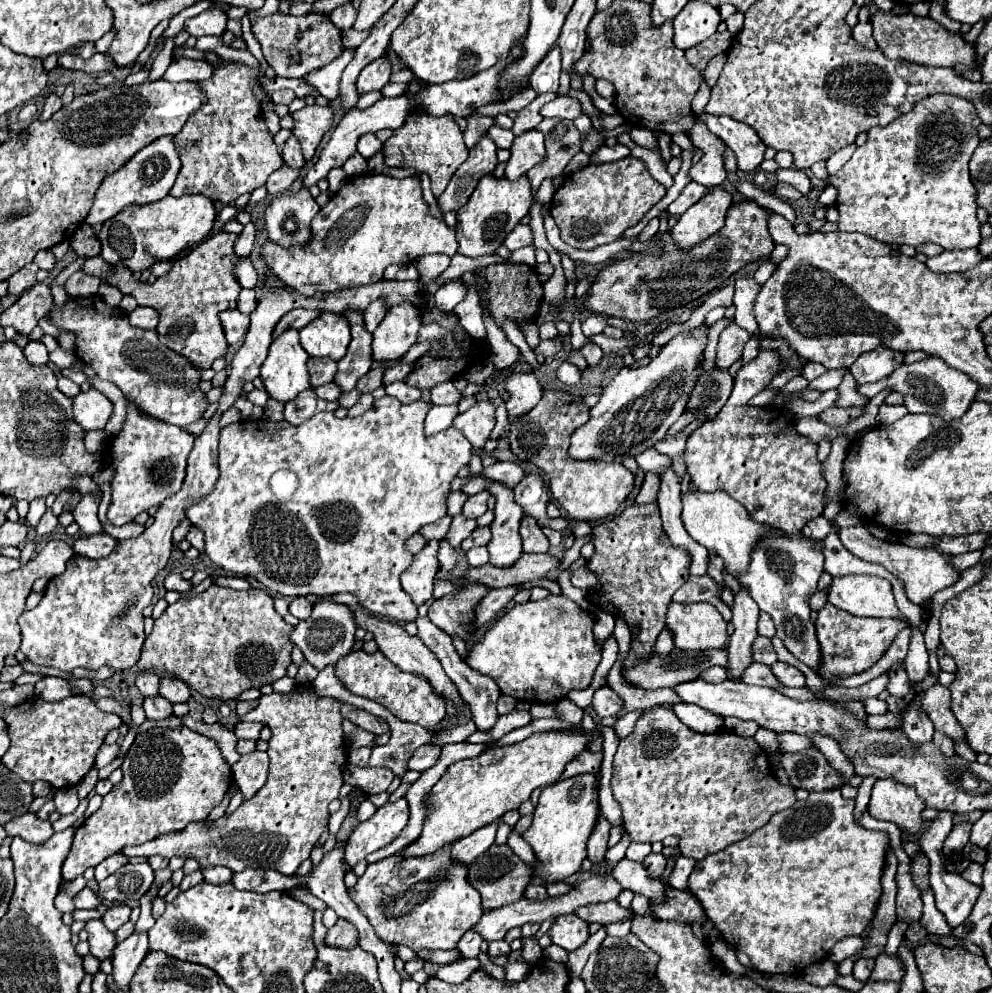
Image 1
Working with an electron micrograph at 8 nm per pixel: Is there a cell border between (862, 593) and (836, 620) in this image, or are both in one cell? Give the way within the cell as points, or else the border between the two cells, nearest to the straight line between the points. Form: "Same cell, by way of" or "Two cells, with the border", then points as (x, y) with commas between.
Two cells, with the border (827, 603), (831, 603), (833, 606), (839, 607), (842, 611), (846, 611), (846, 613), (856, 617), (899, 619), (905, 622), (908, 627)

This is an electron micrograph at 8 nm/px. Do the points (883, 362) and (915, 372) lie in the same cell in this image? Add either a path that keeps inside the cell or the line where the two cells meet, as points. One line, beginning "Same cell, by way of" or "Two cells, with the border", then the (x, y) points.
Two cells, with the border (857, 384), (877, 383), (882, 379), (887, 379), (903, 363)

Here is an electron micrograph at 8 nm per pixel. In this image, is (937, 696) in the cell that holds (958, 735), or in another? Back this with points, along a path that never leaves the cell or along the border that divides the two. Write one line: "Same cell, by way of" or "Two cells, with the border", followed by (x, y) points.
Same cell, by way of (947, 716)

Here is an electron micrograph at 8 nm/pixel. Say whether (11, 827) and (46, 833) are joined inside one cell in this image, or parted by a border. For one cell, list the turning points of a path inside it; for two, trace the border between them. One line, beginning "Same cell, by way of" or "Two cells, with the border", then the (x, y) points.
Same cell, by way of (29, 828)

